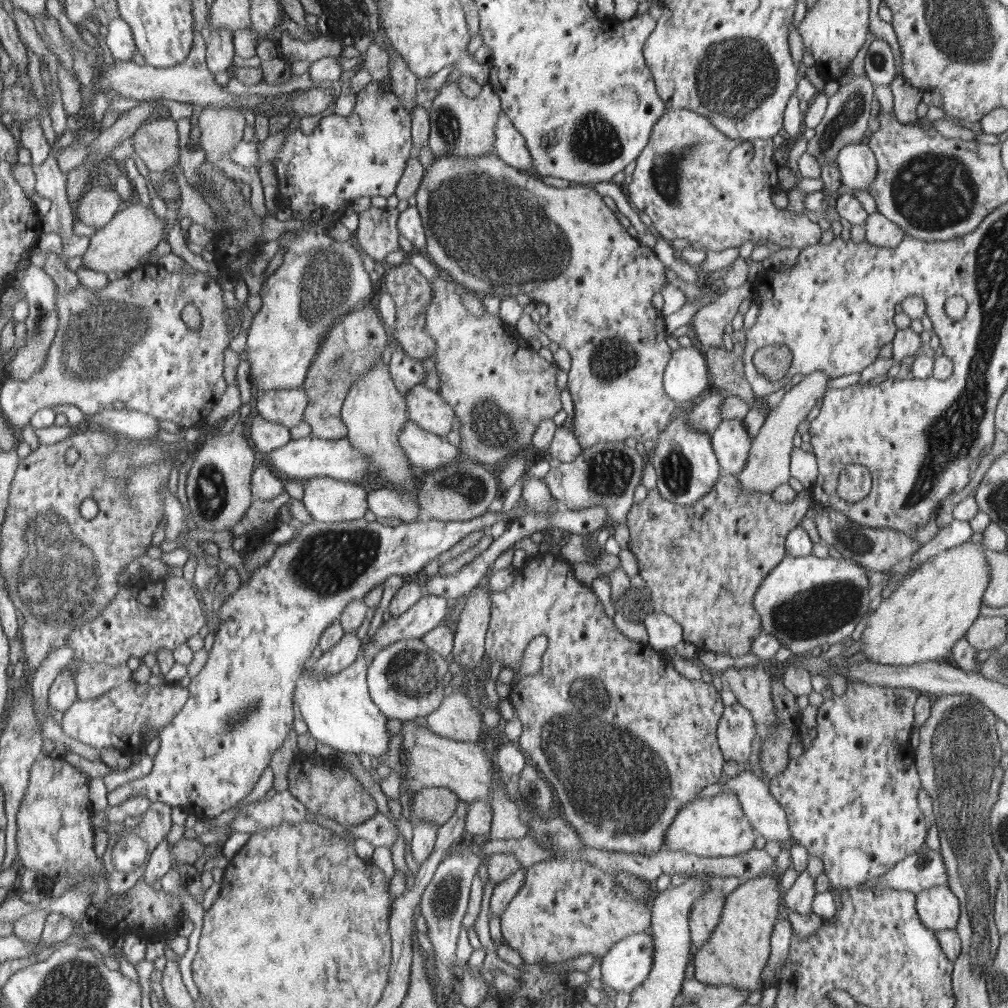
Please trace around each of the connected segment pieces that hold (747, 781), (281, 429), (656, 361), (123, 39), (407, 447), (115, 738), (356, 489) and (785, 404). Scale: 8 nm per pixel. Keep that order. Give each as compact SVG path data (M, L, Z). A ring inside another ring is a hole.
M740 769L735 776L726 778L723 782L705 786L701 790L700 796L716 796L716 794L725 790L730 790L734 794L738 794L744 814L747 815L758 835L762 835L767 841L777 840L778 842L784 842L786 839L792 840L789 820L787 819L785 810L770 792L768 782L755 776L751 771Z
M260 415L254 416L248 429L252 442L260 452L267 453L290 442L291 432L287 426L270 422Z
M488 153L484 157L464 157L458 155L442 155L434 157L434 163L423 172L422 183L415 194L417 209L426 236L426 248L429 258L440 268L441 272L450 279L463 284L472 292L483 294L496 294L502 298L515 298L517 294L527 294L533 302L546 304L548 313L539 322L539 329L548 336L551 342L557 342L560 348L568 350L572 357L571 369L567 388L571 394L575 415L572 433L583 450L599 442L624 443L627 438L637 439L637 442L656 440L660 433L667 428L667 423L672 420L673 413L678 408L678 403L667 394L663 387L663 375L666 373L668 361L671 360L673 350L666 344L666 326L664 318L652 306L652 296L661 292L666 282L666 270L660 258L654 256L652 248L646 250L638 240L634 240L626 228L618 222L616 214L602 202L600 194L593 185L578 185L576 187L560 188L548 186L544 178L535 172L520 170L511 166L495 154Z
M120 17L110 21L104 30L106 46L116 62L132 60L132 56L137 52L137 46L130 25Z
M408 420L399 434L399 443L414 466L430 472L464 457L461 449L450 444L447 437L424 430Z
M132 680L123 682L122 685L117 686L102 697L88 700L78 699L71 709L64 713L60 726L70 738L79 740L99 752L103 748L110 748L111 746L118 749L128 748L130 738L134 734L143 732L143 728L152 728L152 730L157 730L158 734L161 728L170 725L188 700L190 700L190 690L181 687L179 684L166 684L163 682L159 685L150 686L148 683L139 684Z
M324 476L308 478L303 503L314 521L348 522L364 519L368 492L354 483Z
M821 370L815 371L815 373L804 375L803 380L786 392L780 403L767 413L767 417L755 437L747 464L736 475L739 482L742 482L742 489L746 490L746 493L764 492L771 494L781 484L787 483L791 477L789 468L791 452L794 448L792 438L798 430L798 425L810 414L810 410L822 402L828 389L828 381L832 380L824 372L820 372Z

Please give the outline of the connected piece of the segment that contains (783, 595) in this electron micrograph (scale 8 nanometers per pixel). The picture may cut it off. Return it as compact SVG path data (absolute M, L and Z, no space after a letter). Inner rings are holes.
M786 554L755 595L755 610L759 612L763 632L776 636L781 646L799 657L824 644L842 643L870 612L873 593L866 572L850 559Z

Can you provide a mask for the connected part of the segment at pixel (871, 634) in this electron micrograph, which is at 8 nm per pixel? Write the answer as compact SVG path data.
M972 537L966 542L963 542L960 546L950 548L936 556L933 556L928 561L922 562L922 564L914 570L914 574L910 575L910 578L902 582L902 586L896 588L896 590L894 590L888 598L880 602L880 607L876 608L876 610L874 610L874 614L868 618L868 624L866 624L866 628L864 628L862 637L862 652L869 660L871 660L872 663L912 666L913 664L924 661L943 662L949 660L954 644L962 640L962 638L965 638L965 635L968 633L968 629L972 627L972 624L979 618L982 598L984 596L984 592L986 592L986 588L988 588L988 584L990 583L990 575L992 575L992 573L990 573L989 564L986 562L986 553L990 551L990 548L987 544L976 544L972 543L971 540Z

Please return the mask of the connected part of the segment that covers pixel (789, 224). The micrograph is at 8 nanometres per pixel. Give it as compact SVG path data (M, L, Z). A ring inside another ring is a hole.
M667 109L659 119L651 134L650 143L636 159L636 170L630 184L623 189L630 202L640 212L650 216L656 231L666 240L682 238L688 242L700 242L708 251L724 251L733 247L740 247L746 240L753 242L766 240L782 248L796 247L806 249L817 245L822 236L818 223L810 221L805 214L796 214L788 209L781 209L772 204L772 190L778 184L776 178L776 164L772 160L772 139L758 140L760 142L760 172L726 172L726 158L734 150L735 140L728 138L726 150L726 136L711 122L710 119L695 111L686 109Z

